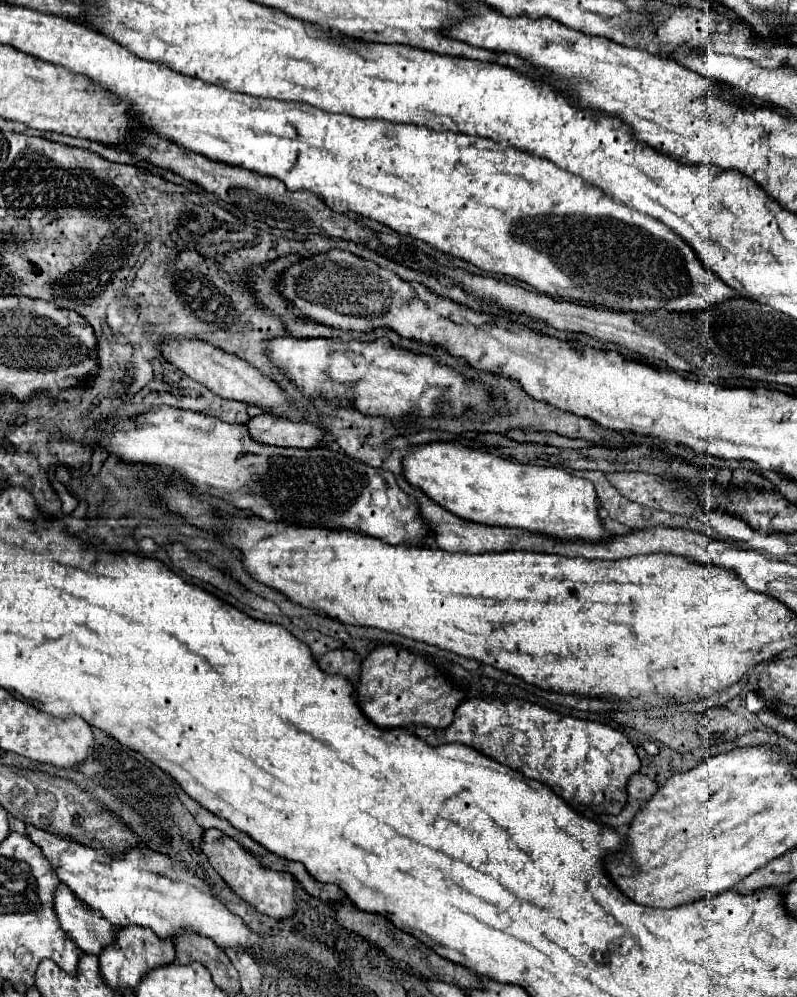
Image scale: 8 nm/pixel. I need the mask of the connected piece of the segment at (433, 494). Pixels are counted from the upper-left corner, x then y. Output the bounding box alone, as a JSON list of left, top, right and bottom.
[403,443,607,541]

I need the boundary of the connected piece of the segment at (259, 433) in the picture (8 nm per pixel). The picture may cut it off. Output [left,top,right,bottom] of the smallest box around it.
[247,415,325,449]

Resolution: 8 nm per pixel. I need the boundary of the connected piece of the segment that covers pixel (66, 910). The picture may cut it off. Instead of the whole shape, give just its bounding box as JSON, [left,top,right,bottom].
[53,883,115,955]

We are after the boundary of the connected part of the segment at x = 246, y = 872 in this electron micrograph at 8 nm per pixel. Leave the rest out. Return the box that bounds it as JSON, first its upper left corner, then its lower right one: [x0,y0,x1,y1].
[201,829,295,917]

